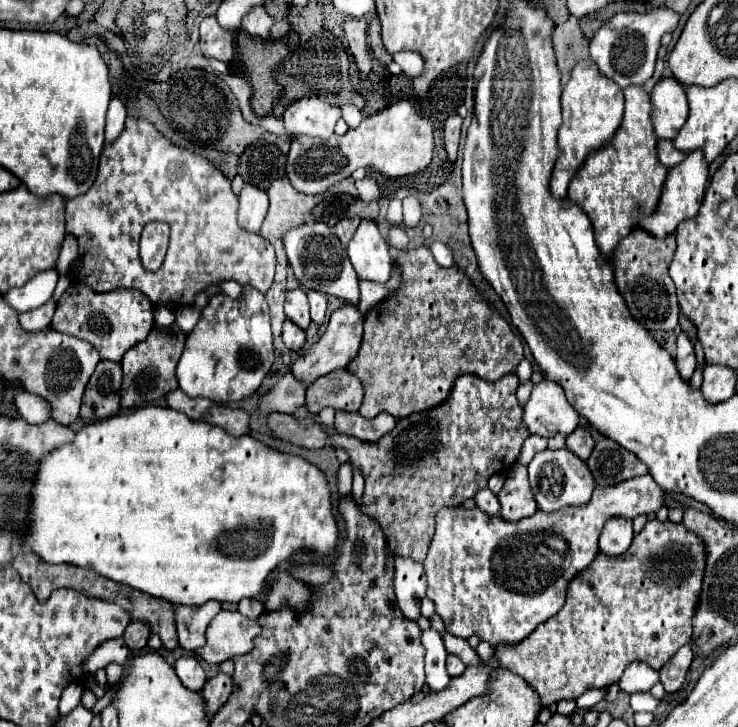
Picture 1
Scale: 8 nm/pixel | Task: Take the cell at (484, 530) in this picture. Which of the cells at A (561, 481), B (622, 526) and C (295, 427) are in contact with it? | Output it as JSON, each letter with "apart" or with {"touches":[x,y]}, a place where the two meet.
{"A":{"touches":[570,505]},"B":{"touches":[605,523]},"C":{"touches":[434,527]}}

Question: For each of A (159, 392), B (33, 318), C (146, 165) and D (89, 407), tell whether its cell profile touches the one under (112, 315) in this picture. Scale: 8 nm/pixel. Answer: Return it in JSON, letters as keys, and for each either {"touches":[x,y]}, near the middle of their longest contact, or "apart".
{"A":{"touches":[137,343]},"B":{"touches":[53,314]},"C":{"touches":[115,289]},"D":{"touches":[110,360]}}

